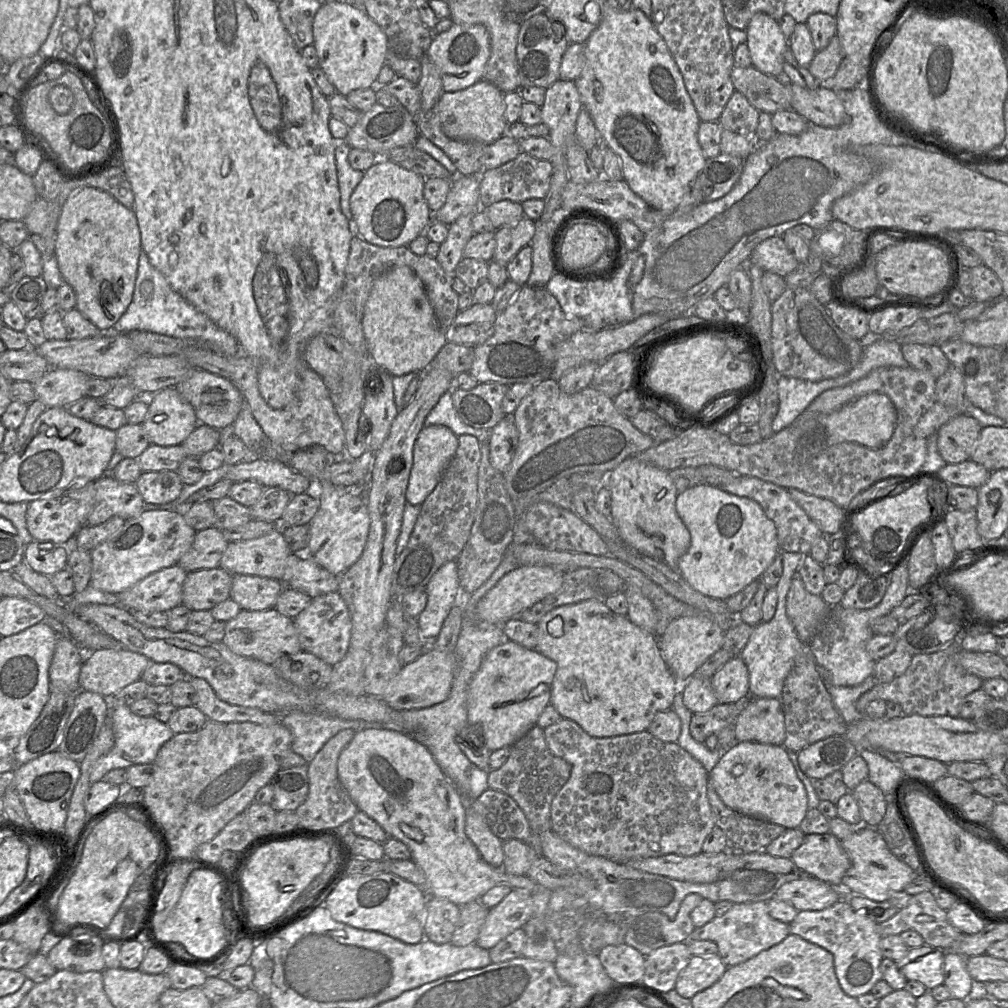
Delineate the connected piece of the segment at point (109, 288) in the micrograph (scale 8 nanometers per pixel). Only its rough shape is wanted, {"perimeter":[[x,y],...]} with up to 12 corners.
{"perimeter":[[69,195],[55,256],[75,308],[102,332],[132,301],[133,209]]}

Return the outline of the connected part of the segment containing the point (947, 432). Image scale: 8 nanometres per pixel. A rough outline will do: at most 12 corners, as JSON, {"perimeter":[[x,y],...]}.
{"perimeter":[[967,414],[937,431],[947,464],[969,460],[982,430]]}

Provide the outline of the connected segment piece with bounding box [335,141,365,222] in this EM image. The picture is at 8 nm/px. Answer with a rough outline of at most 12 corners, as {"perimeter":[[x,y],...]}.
{"perimeter":[[337,142],[336,168],[340,207],[354,221],[350,197],[364,177],[348,160],[351,147]]}

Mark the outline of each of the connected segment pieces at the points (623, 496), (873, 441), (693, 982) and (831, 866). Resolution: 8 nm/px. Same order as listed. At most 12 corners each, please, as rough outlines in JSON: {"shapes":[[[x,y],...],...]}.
{"shapes":[[[631,456],[608,474],[622,541],[678,571],[691,538],[668,471]],[[866,394],[821,416],[829,445],[879,449],[897,411],[888,396]],[[718,954],[692,955],[674,989],[691,999],[726,969]],[[831,833],[805,835],[791,860],[840,885],[850,867]]]}

